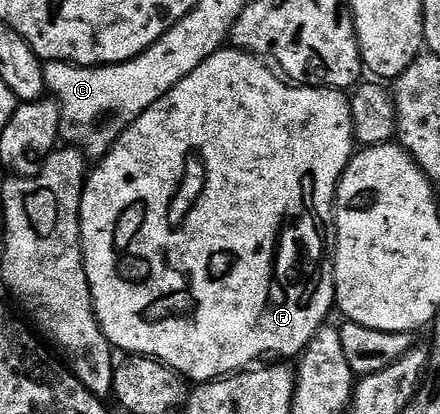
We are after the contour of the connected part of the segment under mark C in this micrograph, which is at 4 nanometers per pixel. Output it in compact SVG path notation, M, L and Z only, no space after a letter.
M173 26L146 51L111 66L74 66L48 62L42 67L44 84L62 110L62 129L68 135L86 130L101 114L119 114L125 120L140 117L180 80L187 78L212 52L212 35L206 30L177 30Z

